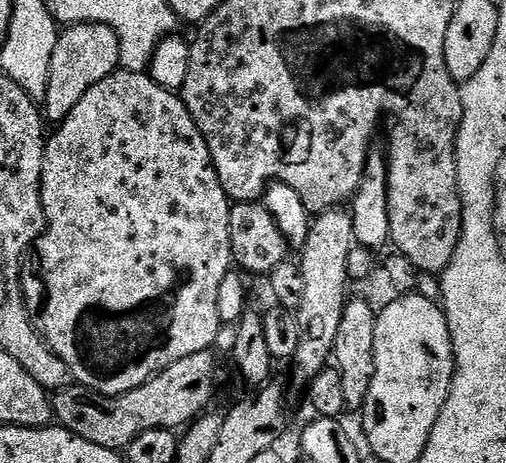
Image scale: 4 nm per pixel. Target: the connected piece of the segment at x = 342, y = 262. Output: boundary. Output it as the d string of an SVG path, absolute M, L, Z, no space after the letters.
M337 205L329 211L319 212L312 219L312 227L308 231L306 241L303 247L299 248L298 262L302 269L302 278L306 280L306 290L302 296L302 305L295 308L302 335L298 337L298 349L294 356L296 368L293 369L292 375L301 385L311 383L319 371L329 366L333 358L338 329L342 325L342 313L350 298L348 262L350 249L355 242L351 210Z

